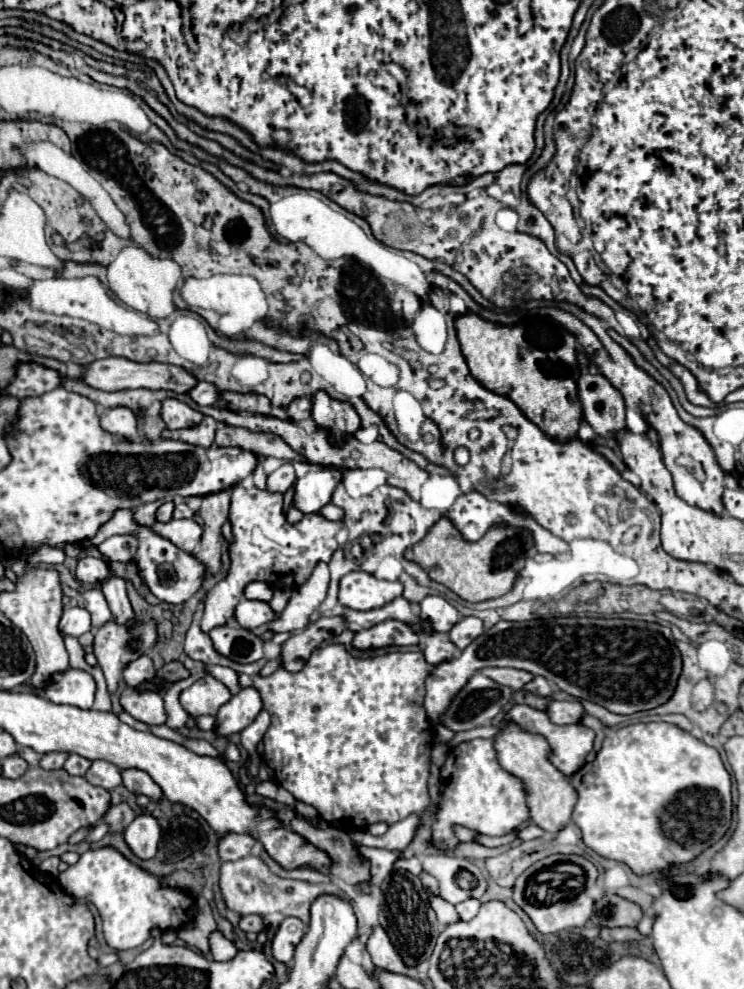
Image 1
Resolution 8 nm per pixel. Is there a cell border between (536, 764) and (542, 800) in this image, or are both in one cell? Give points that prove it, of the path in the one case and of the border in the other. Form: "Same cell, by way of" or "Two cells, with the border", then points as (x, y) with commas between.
Same cell, by way of (536, 782)

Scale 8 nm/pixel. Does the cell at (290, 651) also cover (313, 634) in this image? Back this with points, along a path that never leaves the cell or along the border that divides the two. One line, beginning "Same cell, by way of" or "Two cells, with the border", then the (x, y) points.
Same cell, by way of (298, 640)

